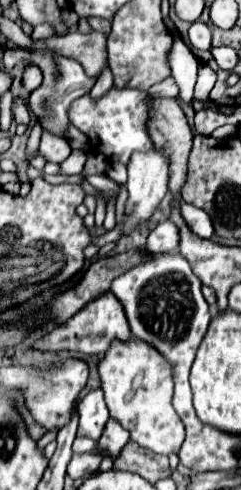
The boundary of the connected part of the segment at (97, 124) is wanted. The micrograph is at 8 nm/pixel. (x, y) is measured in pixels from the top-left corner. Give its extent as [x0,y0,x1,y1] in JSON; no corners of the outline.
[71,87,153,165]

